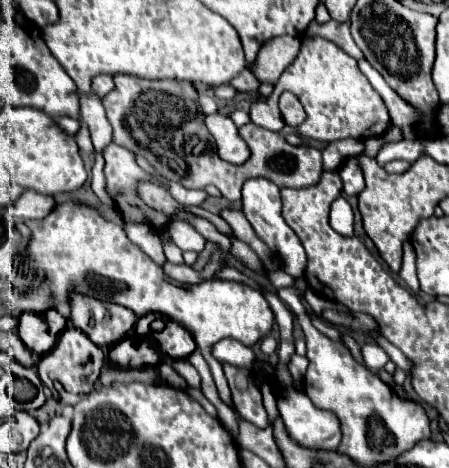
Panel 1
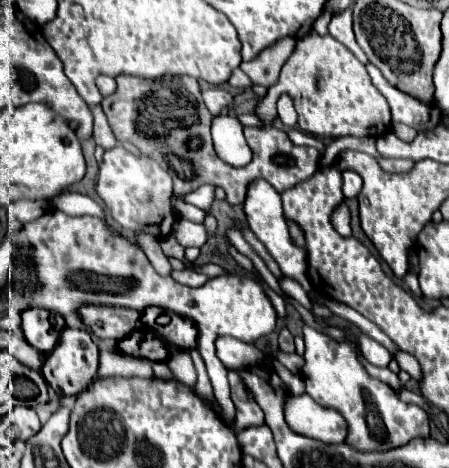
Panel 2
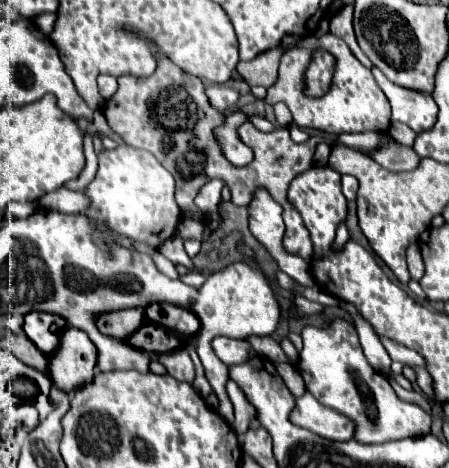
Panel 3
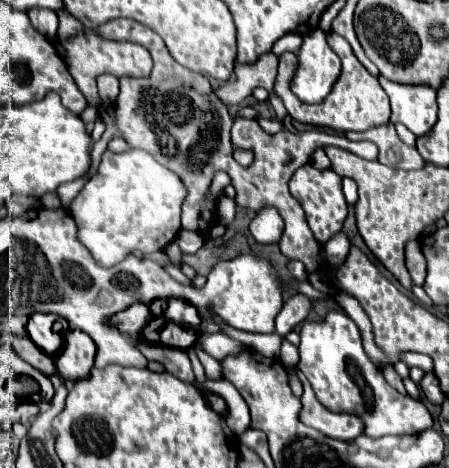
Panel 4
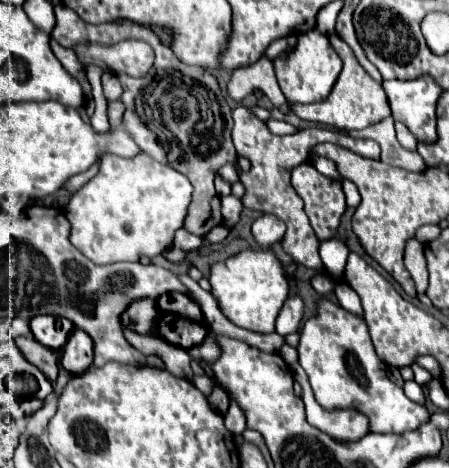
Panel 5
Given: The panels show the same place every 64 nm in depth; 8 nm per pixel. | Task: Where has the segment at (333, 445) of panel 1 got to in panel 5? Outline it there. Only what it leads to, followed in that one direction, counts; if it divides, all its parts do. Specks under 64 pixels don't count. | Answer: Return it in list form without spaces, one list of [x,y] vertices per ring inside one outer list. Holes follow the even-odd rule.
[[[298,364],[292,366],[292,374],[302,386],[306,420],[310,426],[316,426],[324,434],[332,436],[334,440],[342,440],[342,442],[352,442],[352,440],[358,440],[360,436],[368,434],[368,418],[362,412],[356,412],[356,410],[324,410],[316,402],[314,392],[308,384],[308,378]]]

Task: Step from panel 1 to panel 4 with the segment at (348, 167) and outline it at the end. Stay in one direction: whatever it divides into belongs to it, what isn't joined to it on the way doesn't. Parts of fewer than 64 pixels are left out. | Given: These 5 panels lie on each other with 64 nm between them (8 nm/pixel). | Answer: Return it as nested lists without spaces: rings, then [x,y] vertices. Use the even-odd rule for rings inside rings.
[[[344,178],[344,180],[342,180],[342,188],[344,188],[346,202],[348,202],[348,204],[356,204],[356,200],[358,200],[358,194],[356,194],[356,184],[354,184],[354,180],[350,180],[350,178]]]

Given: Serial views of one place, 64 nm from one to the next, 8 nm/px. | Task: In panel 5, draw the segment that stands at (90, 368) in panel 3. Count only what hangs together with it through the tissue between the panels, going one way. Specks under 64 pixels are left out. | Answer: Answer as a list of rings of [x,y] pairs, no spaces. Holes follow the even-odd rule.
[[[74,328],[72,334],[68,336],[68,342],[62,348],[60,364],[64,366],[66,372],[70,372],[74,376],[80,372],[86,372],[86,368],[90,368],[92,356],[94,356],[92,348],[94,348],[92,338],[84,330]]]

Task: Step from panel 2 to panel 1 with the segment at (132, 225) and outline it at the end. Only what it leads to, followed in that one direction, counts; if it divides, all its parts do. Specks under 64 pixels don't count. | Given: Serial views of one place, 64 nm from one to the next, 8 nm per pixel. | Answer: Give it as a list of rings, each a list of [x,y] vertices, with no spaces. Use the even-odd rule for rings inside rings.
[[[110,142],[102,156],[106,160],[104,174],[108,182],[108,192],[112,192],[112,198],[124,221],[141,222],[140,209],[145,204],[136,196],[136,184],[140,180],[152,180],[134,160],[134,154],[126,148]]]

